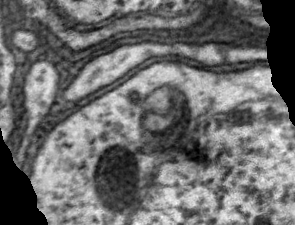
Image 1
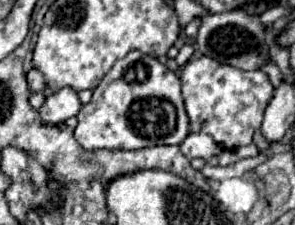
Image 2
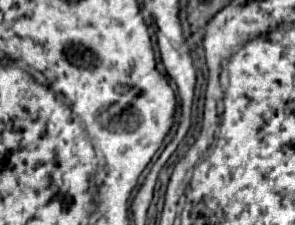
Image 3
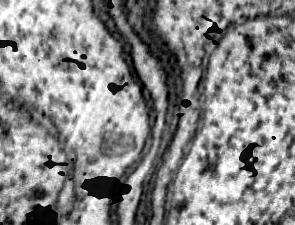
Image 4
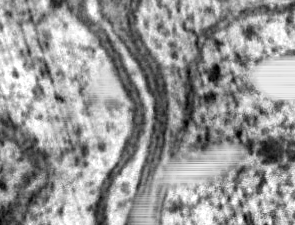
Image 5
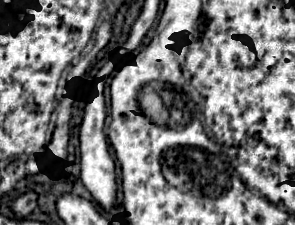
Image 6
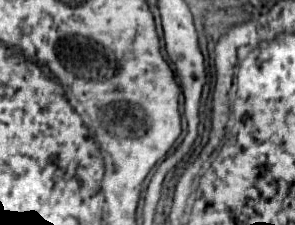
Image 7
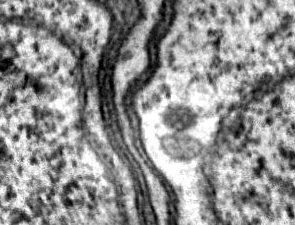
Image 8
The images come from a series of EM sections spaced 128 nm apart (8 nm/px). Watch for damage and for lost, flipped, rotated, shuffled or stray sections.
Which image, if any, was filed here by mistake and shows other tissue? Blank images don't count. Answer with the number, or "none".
2

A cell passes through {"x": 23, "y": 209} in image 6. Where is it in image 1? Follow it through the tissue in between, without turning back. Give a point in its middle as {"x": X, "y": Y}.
{"x": 24, "y": 40}

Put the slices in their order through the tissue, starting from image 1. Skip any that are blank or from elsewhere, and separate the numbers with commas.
1, 6, 7, 3, 8, 4, 5

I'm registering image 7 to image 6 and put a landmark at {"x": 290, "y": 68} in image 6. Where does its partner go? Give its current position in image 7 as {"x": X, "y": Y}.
{"x": 11, "y": 174}

